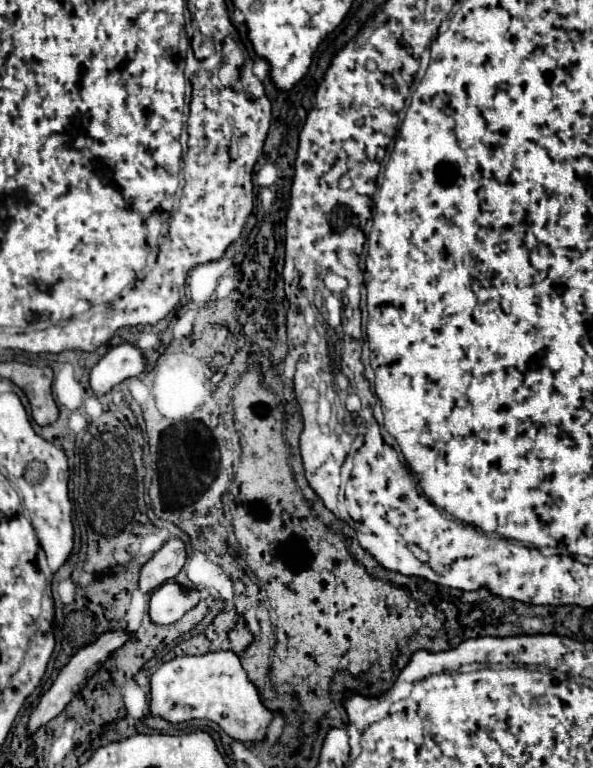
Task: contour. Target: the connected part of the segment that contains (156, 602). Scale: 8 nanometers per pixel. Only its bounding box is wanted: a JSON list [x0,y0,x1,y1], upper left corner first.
[150,581,200,625]

